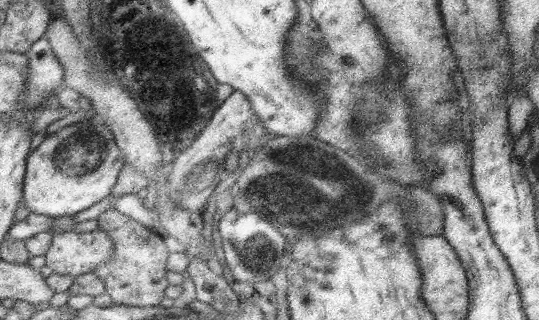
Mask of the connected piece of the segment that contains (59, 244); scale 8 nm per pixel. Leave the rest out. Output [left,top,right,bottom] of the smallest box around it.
[43,229,112,277]

